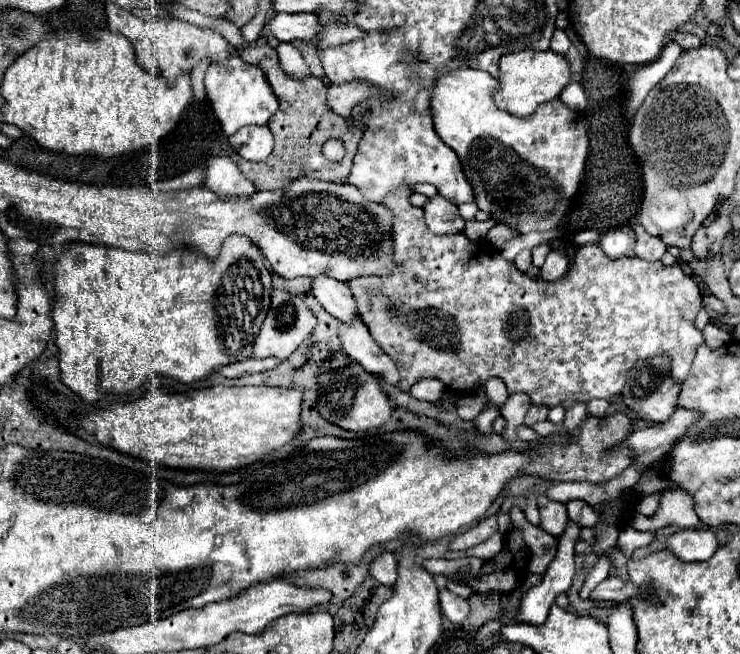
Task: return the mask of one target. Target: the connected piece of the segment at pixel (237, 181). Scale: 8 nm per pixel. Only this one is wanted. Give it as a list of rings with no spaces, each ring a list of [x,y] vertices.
[[[215,156],[207,160],[203,186],[219,196],[251,198],[255,192],[255,184],[241,174],[237,162],[233,162],[229,156]]]

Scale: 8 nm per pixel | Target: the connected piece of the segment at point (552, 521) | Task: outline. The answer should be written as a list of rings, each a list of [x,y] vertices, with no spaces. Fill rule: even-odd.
[[[545,494],[539,496],[539,514],[541,514],[541,528],[553,536],[561,536],[567,526],[567,508],[563,502],[549,500]]]

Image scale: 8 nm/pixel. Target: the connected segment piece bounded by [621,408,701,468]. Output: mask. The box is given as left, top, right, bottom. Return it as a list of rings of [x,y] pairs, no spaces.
[[[677,408],[673,416],[663,422],[655,424],[643,430],[633,430],[621,444],[627,446],[633,452],[633,462],[647,468],[651,462],[657,462],[665,454],[669,454],[669,448],[693,426],[701,420],[701,414]]]

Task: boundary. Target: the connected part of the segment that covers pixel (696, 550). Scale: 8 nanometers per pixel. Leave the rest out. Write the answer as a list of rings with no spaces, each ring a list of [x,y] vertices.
[[[709,528],[679,530],[667,540],[667,550],[671,550],[683,562],[709,560],[717,548],[719,548],[717,538]]]

